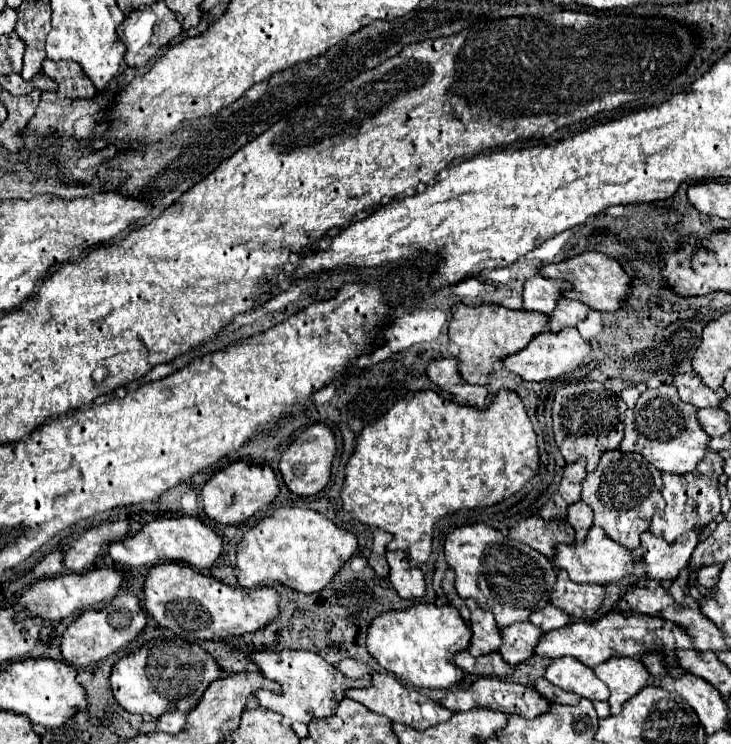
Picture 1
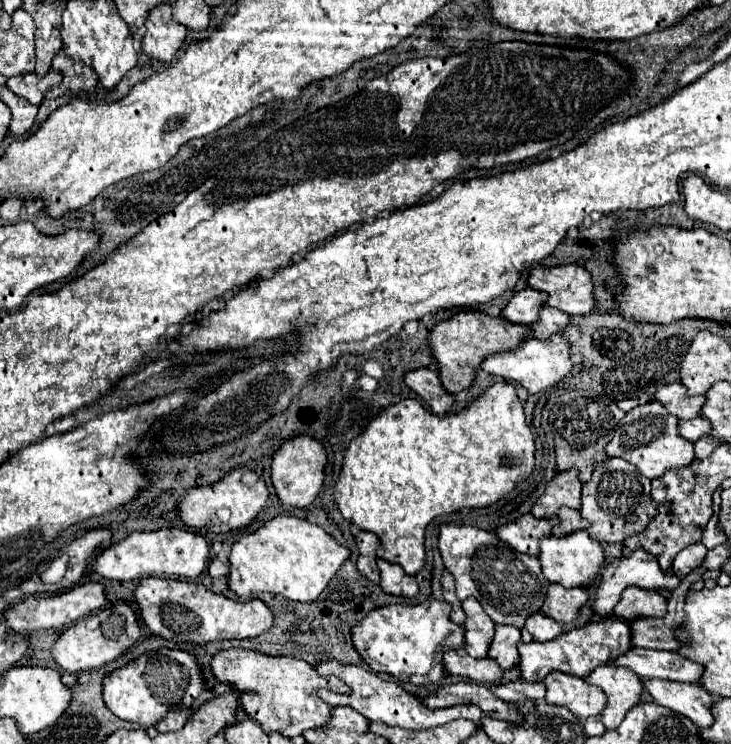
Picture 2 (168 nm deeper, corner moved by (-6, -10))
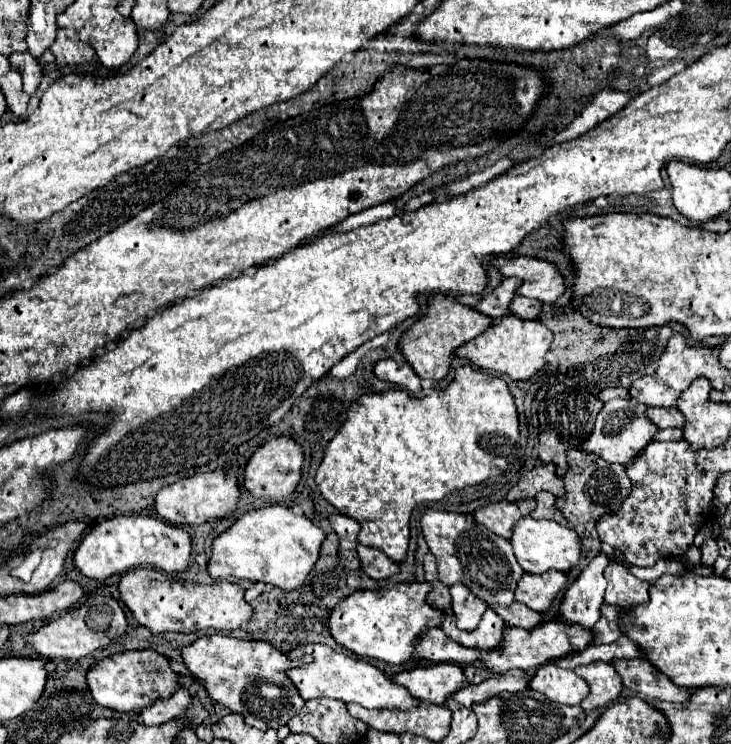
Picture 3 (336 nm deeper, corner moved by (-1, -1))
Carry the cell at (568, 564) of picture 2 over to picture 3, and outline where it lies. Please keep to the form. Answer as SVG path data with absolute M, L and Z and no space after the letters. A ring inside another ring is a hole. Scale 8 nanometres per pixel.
M526 517L524 521L516 523L516 531L512 533L510 539L516 559L520 559L520 565L526 569L526 573L544 573L550 569L568 573L582 555L582 545L580 545L580 535L556 521L536 521L532 517Z

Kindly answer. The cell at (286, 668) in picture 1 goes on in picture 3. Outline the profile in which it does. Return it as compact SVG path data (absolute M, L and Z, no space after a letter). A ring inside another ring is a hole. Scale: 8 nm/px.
M204 635L192 645L182 649L182 657L190 673L206 685L208 695L222 707L228 707L234 713L242 713L246 723L252 727L278 727L286 725L292 715L300 713L304 699L296 691L296 685L290 681L286 671L296 667L296 663L274 645L266 641L236 639L226 635Z

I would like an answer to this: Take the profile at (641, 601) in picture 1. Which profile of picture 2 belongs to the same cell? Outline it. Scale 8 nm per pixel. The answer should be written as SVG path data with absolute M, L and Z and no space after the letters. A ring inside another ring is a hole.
M627 588L623 590L621 600L613 608L613 616L621 620L633 622L635 618L645 616L665 616L667 600L655 590L641 590L641 588Z

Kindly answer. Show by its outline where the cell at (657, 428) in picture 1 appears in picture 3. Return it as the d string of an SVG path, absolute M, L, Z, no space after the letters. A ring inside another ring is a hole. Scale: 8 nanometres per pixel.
M608 401L608 403L604 403L602 411L598 413L596 427L594 427L592 435L588 437L588 441L584 441L582 449L604 457L604 461L608 461L608 463L620 463L620 465L630 463L646 449L646 445L658 433L658 427L646 415L646 409L648 409L648 405L638 403L638 401Z

